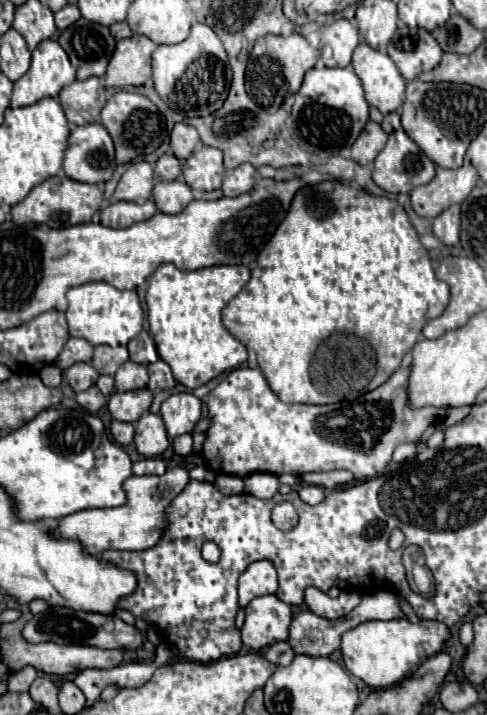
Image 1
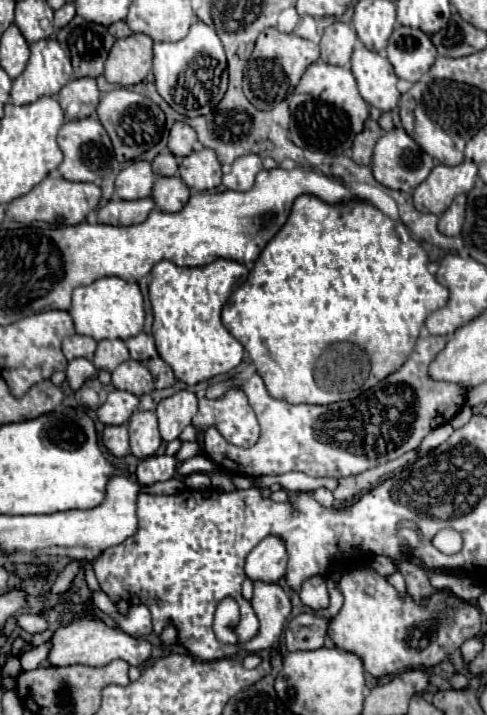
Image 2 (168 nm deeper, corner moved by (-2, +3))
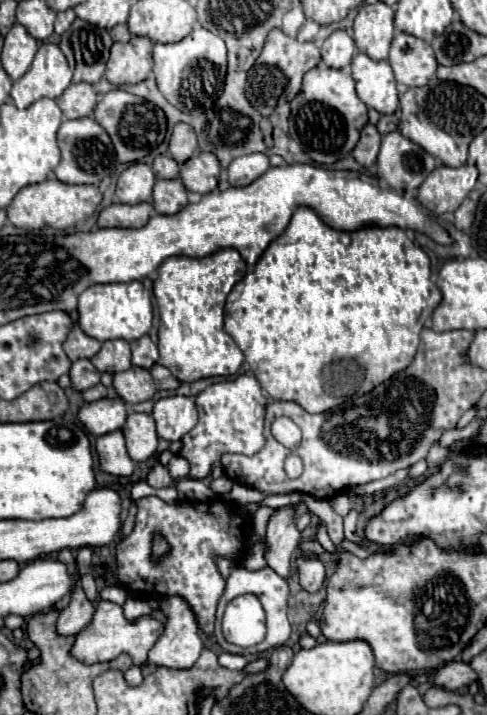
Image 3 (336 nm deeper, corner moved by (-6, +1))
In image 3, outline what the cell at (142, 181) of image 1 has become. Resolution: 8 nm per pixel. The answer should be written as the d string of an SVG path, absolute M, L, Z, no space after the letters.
M134 162L130 168L126 168L116 184L116 196L120 202L126 204L138 204L138 202L150 202L152 200L152 188L154 188L156 176L148 164Z

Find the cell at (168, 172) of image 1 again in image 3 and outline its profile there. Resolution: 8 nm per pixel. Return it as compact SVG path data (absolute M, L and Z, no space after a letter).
M160 154L154 158L152 170L156 174L156 178L178 178L178 164L174 162L174 158L170 154Z

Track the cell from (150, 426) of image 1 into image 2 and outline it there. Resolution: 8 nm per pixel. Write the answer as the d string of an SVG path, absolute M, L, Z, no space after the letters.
M136 410L128 422L130 428L130 450L138 458L154 456L156 450L162 444L160 432L158 432L158 418L154 412Z

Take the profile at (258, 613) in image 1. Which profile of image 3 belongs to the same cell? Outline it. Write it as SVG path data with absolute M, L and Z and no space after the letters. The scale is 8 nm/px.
M238 566L232 574L230 574L230 578L226 580L226 590L224 590L224 596L226 596L226 592L236 592L236 594L254 594L254 596L258 596L258 600L262 602L262 608L264 608L264 612L266 612L266 638L264 638L264 642L260 642L260 644L256 644L254 648L236 648L234 644L230 644L230 642L226 642L224 640L224 636L222 636L222 630L220 630L220 616L222 616L222 606L218 608L218 622L216 622L216 630L214 630L214 636L216 636L216 642L226 650L226 652L232 652L234 650L234 654L260 654L260 652L266 652L266 650L270 650L270 648L278 648L278 646L282 646L288 638L290 638L290 622L288 622L288 616L286 616L286 600L288 600L288 594L290 594L290 588L288 588L288 582L282 578L282 576L278 576L272 568L262 568L262 570L246 570L244 566Z

